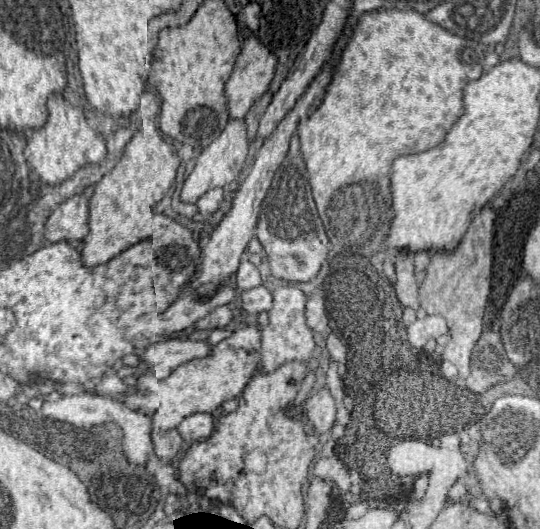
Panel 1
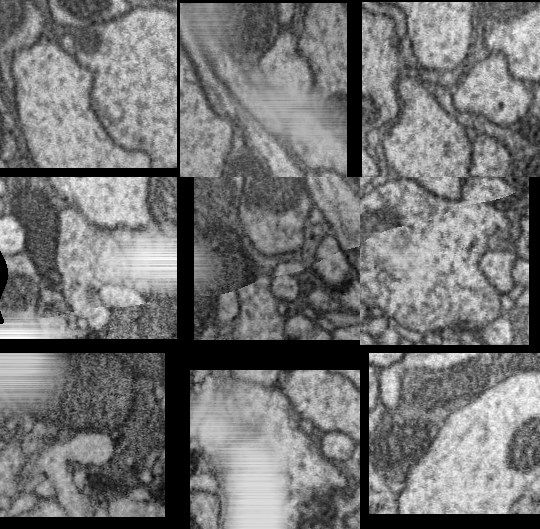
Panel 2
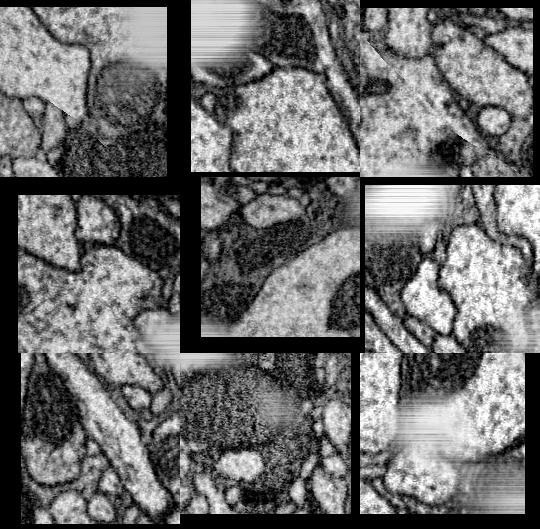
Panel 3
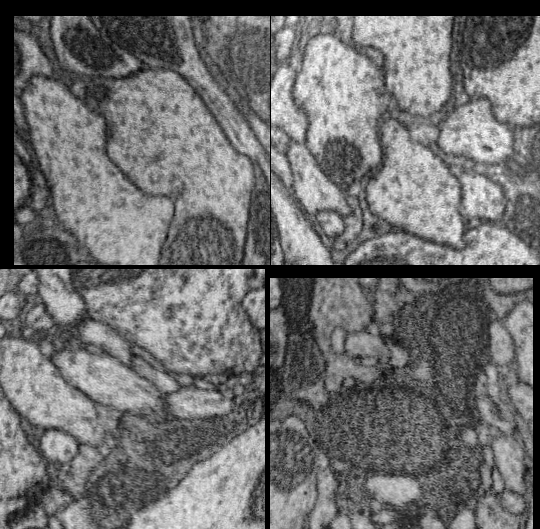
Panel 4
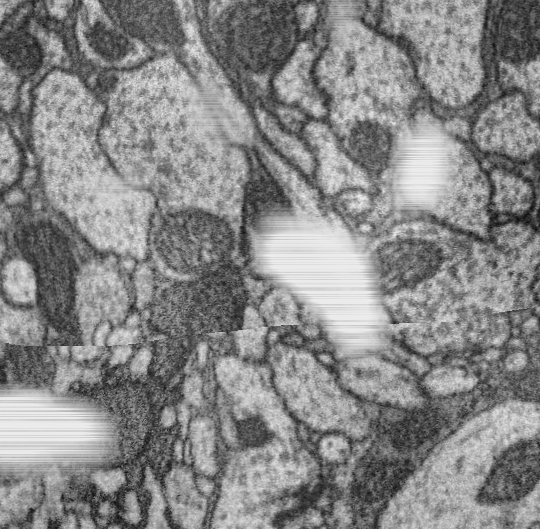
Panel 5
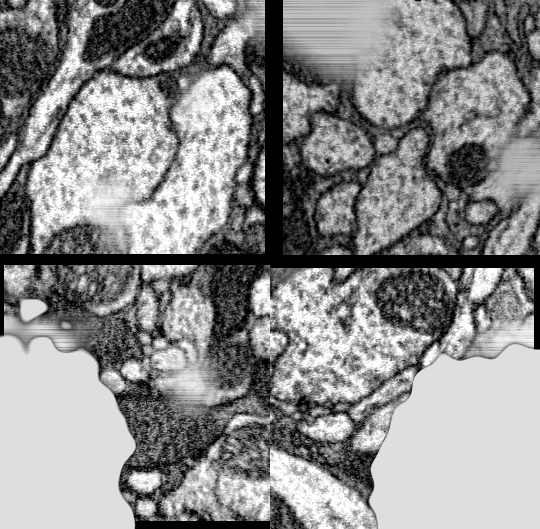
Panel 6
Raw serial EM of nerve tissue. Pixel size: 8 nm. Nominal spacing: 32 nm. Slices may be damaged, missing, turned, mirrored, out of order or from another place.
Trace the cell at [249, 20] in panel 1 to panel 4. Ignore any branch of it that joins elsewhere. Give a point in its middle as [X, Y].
[283, 39]

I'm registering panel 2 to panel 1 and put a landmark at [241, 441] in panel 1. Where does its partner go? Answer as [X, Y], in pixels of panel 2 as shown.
[291, 462]

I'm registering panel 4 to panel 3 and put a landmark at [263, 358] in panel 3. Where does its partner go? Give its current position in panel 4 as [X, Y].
[417, 383]

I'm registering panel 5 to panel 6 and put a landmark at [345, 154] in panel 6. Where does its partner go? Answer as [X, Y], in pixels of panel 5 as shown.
[500, 138]

